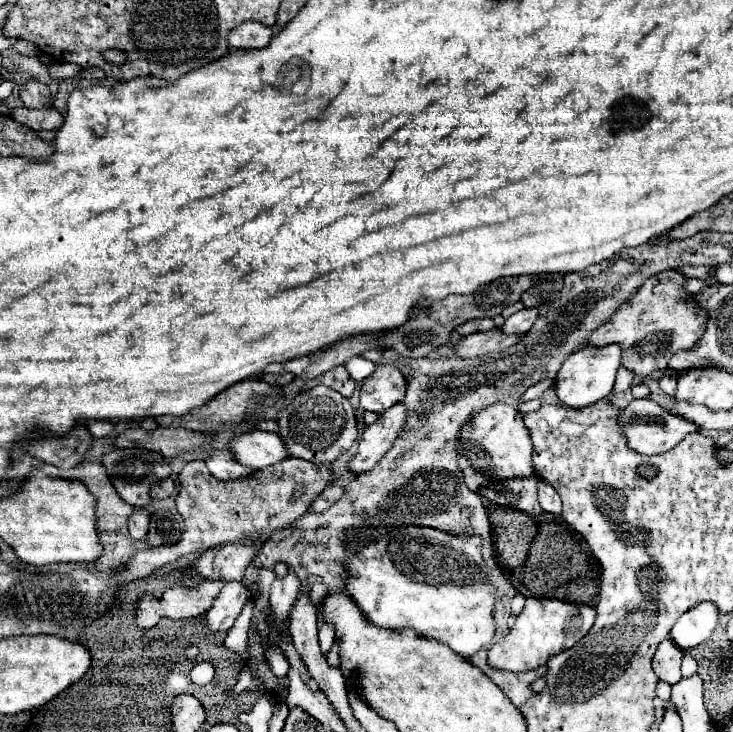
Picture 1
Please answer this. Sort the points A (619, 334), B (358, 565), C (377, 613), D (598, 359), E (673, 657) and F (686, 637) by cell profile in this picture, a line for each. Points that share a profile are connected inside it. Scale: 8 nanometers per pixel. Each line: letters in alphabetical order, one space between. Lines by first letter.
A
B C
D
E
F

